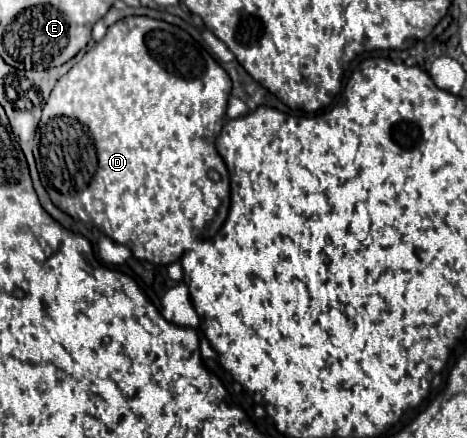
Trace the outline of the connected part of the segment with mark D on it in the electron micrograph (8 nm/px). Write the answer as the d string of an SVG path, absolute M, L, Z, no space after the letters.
M129 16L111 24L107 28L105 38L97 42L89 52L85 52L85 56L65 76L57 80L47 104L43 106L43 116L39 122L39 132L43 140L35 160L41 182L49 192L53 204L76 220L95 224L111 240L129 246L133 256L139 260L147 260L153 264L173 264L181 260L181 256L187 250L191 250L195 240L213 238L229 214L229 172L223 158L215 150L215 138L225 122L229 92L231 92L231 80L227 72L215 62L215 58L207 52L203 44L193 40L179 26L147 16Z

